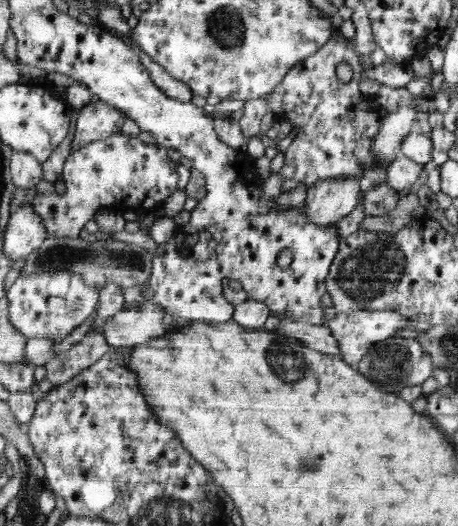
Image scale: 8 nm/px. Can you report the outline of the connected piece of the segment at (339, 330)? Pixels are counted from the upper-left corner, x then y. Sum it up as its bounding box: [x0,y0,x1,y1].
[325,310,412,369]

